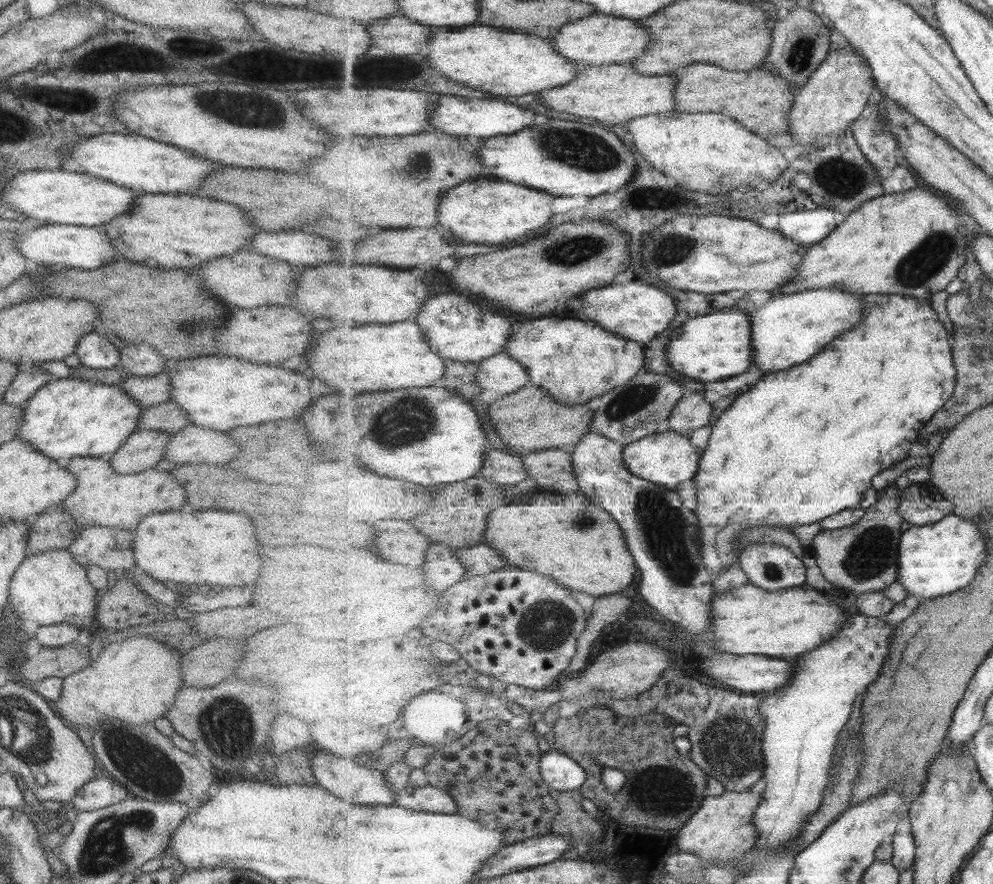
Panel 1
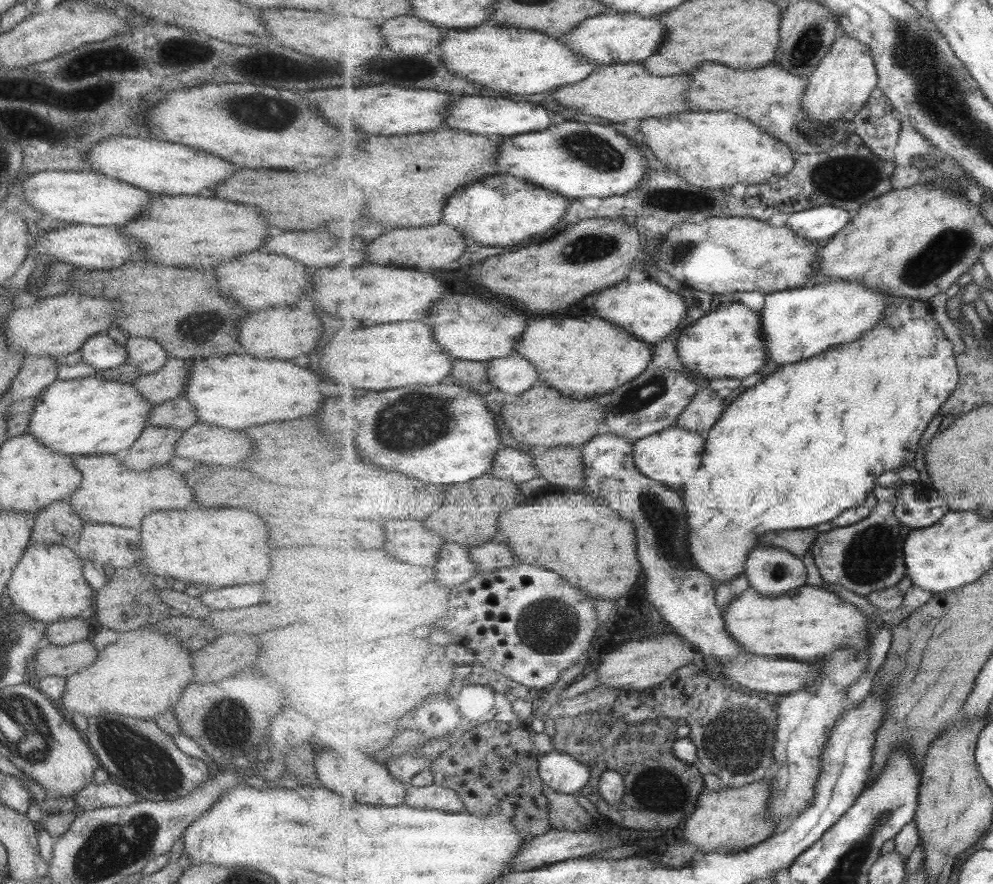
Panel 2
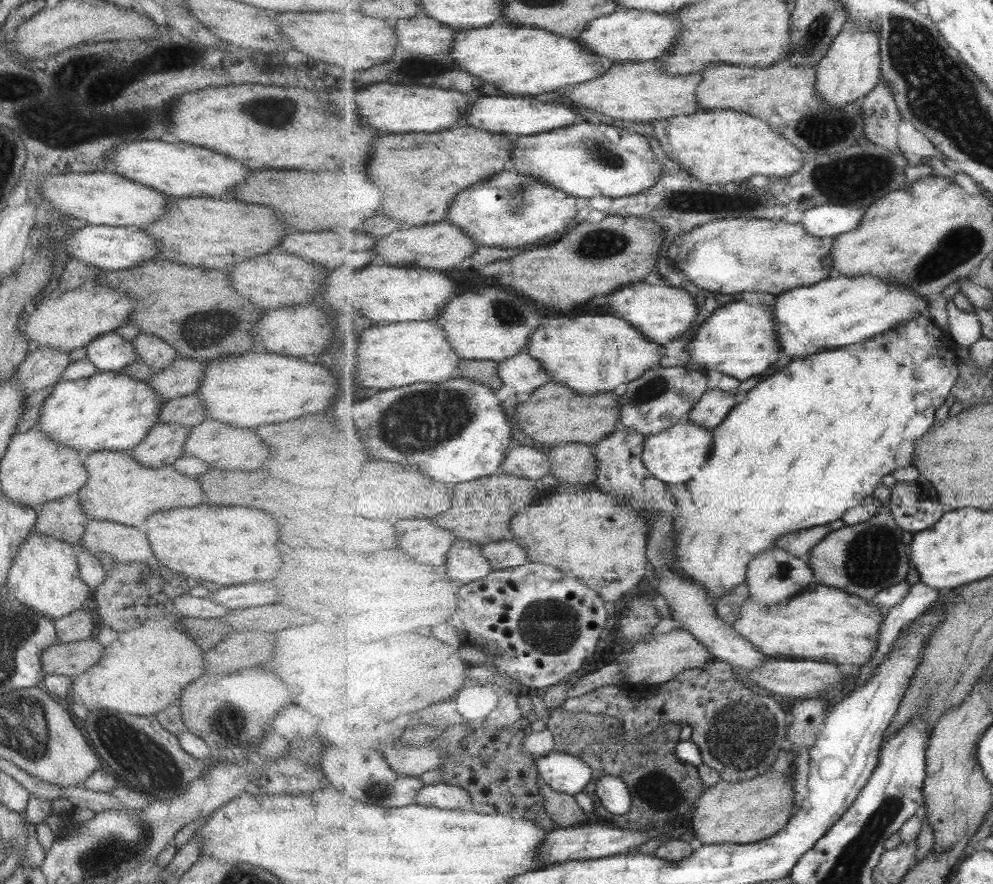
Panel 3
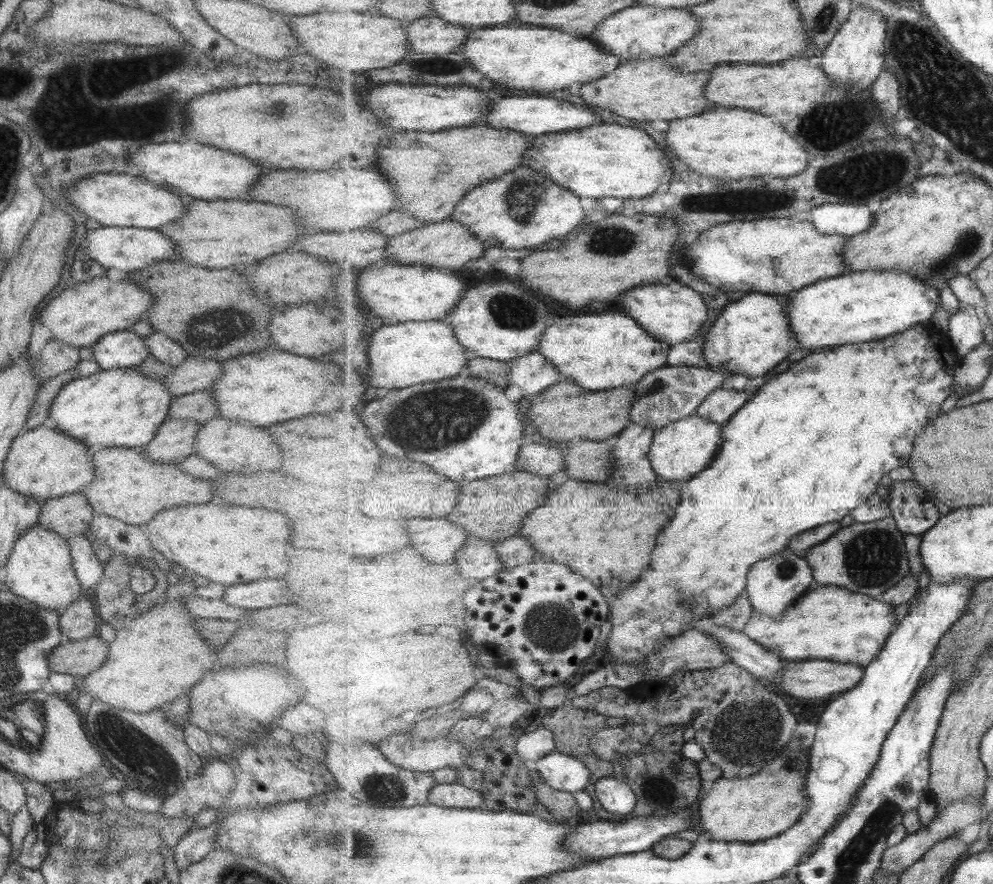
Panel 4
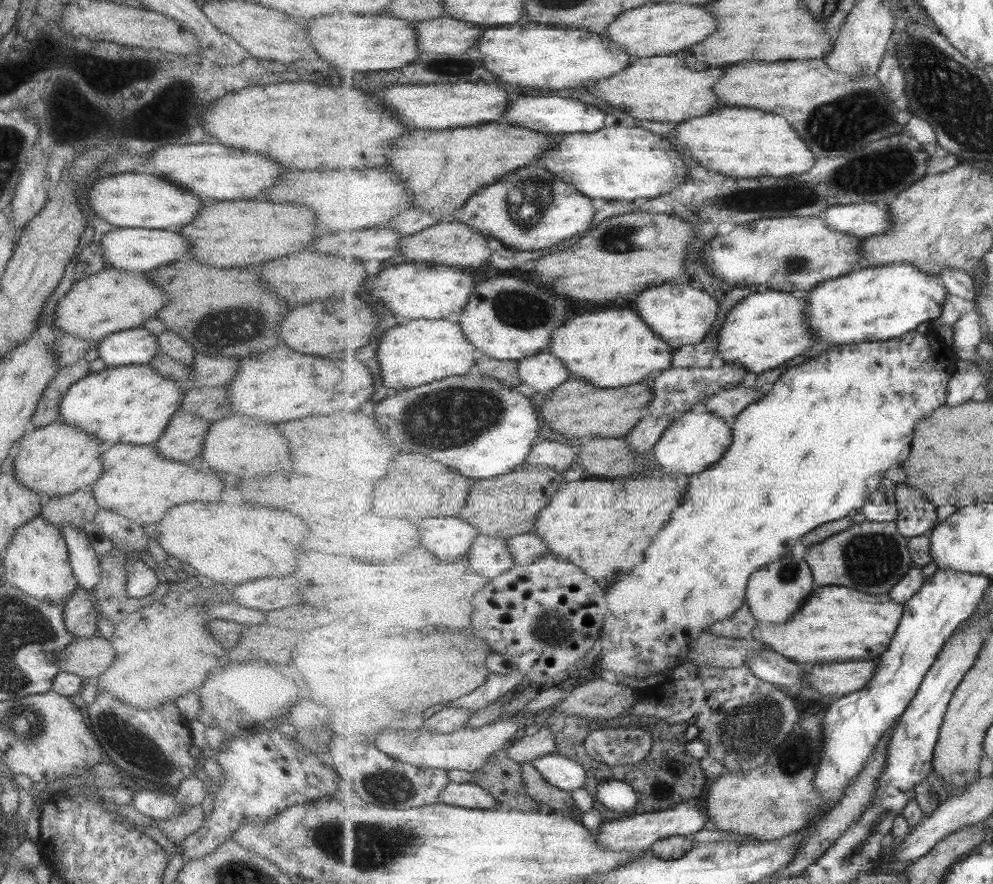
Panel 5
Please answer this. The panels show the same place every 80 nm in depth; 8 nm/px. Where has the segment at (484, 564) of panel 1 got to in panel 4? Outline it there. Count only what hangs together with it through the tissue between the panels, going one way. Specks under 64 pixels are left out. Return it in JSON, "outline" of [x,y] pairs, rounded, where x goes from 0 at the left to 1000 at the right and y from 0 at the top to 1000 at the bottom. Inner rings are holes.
{"outline":[[[524,605],[501,612],[498,622],[509,644],[527,640],[542,632],[539,619],[528,606]]]}

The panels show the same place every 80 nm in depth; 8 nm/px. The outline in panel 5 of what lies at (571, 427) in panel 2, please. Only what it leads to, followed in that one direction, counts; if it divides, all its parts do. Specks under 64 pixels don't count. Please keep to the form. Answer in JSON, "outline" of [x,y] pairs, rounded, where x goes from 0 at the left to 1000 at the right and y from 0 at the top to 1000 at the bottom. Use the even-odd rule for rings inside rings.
{"outline":[[[573,424],[565,437],[551,446],[544,468],[562,495],[625,495],[631,493],[648,473],[659,443],[653,426],[648,432],[623,439],[601,439],[586,425]]]}

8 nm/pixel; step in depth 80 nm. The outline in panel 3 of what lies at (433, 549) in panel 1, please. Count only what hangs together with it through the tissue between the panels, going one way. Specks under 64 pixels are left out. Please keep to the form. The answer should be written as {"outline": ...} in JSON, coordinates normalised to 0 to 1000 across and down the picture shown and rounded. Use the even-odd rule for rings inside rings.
{"outline":[[[460,611],[452,622],[448,638],[452,654],[467,662],[496,646],[497,643],[493,641],[493,636],[486,629],[486,619],[471,611]]]}

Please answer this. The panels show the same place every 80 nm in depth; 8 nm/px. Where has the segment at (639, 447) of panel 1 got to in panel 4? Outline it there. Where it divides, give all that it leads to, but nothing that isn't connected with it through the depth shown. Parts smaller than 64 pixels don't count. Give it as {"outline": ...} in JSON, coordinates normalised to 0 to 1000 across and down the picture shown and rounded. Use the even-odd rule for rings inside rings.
{"outline":[[[699,467],[688,475],[678,477],[670,484],[663,486],[655,509],[655,521],[665,542],[670,544],[690,543],[694,544],[703,538],[723,516],[727,507],[727,484],[722,477],[706,473]]]}

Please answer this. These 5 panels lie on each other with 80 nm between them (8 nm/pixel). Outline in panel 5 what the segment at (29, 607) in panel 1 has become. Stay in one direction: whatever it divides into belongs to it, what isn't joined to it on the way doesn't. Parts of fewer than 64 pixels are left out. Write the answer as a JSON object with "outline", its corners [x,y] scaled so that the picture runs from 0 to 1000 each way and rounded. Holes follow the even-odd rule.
{"outline":[[[38,583],[20,595],[1,627],[4,661],[18,665],[39,680],[66,681],[77,667],[68,622],[60,598]]]}

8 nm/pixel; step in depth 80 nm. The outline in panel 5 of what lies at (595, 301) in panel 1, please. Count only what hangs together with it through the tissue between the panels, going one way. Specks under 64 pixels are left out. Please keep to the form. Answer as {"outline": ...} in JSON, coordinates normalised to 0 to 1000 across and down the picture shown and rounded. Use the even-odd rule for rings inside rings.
{"outline":[[[672,321],[646,330],[639,342],[639,351],[644,357],[660,374],[666,383],[675,388],[678,395],[685,391],[701,390],[710,387],[724,355],[724,344],[712,330],[692,324],[692,321]]]}

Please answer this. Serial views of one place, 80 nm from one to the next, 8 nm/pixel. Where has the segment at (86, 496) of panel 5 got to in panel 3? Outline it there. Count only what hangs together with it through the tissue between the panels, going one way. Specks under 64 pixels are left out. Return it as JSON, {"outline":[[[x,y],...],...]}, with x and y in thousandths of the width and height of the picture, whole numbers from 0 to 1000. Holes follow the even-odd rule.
{"outline":[[[67,560],[46,568],[37,576],[32,600],[78,618],[90,588],[89,584],[83,580],[77,560]]]}

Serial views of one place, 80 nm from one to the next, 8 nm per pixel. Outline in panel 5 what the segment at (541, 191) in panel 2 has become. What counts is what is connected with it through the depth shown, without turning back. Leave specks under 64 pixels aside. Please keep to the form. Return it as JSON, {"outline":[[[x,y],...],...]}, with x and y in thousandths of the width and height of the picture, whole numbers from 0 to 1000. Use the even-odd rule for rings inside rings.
{"outline":[[[537,186],[535,189],[529,188],[521,191],[521,197],[523,195],[525,195],[525,204],[541,201],[541,204],[557,206],[557,229],[553,229],[549,233],[545,251],[541,251],[535,258],[529,258],[529,256],[519,251],[519,248],[515,244],[510,224],[513,219],[513,213],[515,213],[515,206],[521,206],[521,201],[517,199],[517,196],[515,196],[511,206],[504,204],[502,207],[482,214],[470,226],[466,234],[457,240],[455,248],[470,253],[470,256],[482,261],[489,268],[499,269],[509,281],[519,281],[519,283],[525,283],[525,285],[527,283],[547,283],[547,281],[553,281],[553,278],[557,278],[565,271],[583,268],[586,266],[583,262],[588,265],[593,260],[595,249],[597,249],[601,238],[601,235],[597,235],[595,224],[585,219],[578,210],[567,206],[567,202],[547,188]]]}

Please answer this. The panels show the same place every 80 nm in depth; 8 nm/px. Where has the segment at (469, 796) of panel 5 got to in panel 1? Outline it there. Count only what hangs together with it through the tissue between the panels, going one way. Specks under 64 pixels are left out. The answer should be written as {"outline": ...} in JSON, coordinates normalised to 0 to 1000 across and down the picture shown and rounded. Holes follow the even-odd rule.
{"outline":[[[432,887],[425,891],[405,894],[398,907],[402,913],[444,922],[461,922],[464,920],[461,906],[449,894],[442,893]]]}

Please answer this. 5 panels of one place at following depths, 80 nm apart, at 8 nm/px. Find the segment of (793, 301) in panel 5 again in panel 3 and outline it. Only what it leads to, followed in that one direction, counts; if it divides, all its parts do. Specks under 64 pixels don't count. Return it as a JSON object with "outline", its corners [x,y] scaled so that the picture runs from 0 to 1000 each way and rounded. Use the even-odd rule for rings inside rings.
{"outline":[[[743,340],[720,351],[691,389],[695,404],[711,420],[722,419],[728,424],[747,431],[762,426],[780,407],[784,407],[788,399],[783,390],[777,348],[776,345],[757,345]]]}

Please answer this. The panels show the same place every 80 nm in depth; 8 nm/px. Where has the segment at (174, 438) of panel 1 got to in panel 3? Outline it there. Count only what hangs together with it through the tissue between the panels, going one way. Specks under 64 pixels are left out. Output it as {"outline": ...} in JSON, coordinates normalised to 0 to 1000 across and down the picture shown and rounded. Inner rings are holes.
{"outline":[[[208,473],[190,484],[189,492],[183,502],[183,514],[200,518],[212,529],[245,529],[245,532],[259,529],[263,527],[263,523],[267,523],[267,518],[271,518],[268,502],[261,498],[254,485],[239,484],[239,482]]]}

